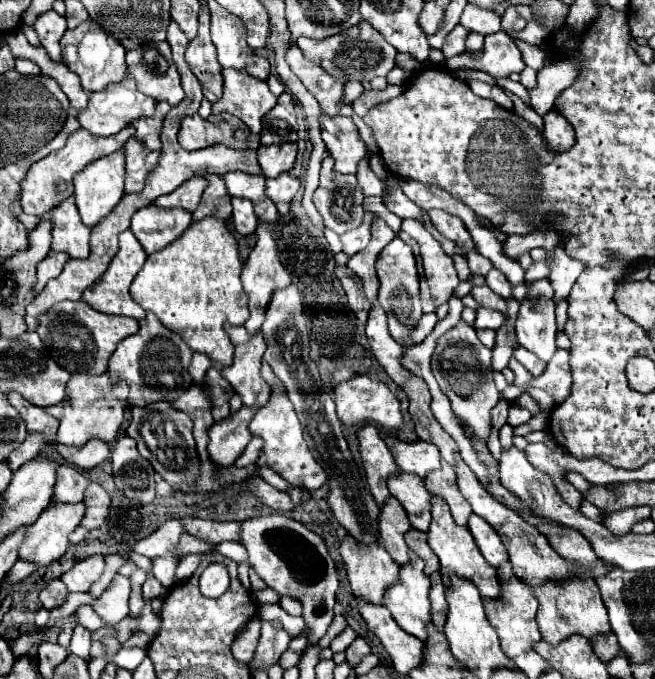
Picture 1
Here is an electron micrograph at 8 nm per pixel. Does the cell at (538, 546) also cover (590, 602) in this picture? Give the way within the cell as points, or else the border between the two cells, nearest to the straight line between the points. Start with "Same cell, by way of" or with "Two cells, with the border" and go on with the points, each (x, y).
Two cells, with the border (532, 587), (544, 585), (546, 582), (549, 581), (565, 581), (570, 577), (571, 571)

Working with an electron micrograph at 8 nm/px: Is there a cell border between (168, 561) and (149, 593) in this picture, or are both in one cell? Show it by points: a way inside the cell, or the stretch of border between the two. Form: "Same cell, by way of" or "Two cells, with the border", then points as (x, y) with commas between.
Two cells, with the border (151, 570), (152, 574), (154, 574), (156, 579), (158, 579), (162, 583), (162, 586), (164, 586), (164, 588), (166, 589)

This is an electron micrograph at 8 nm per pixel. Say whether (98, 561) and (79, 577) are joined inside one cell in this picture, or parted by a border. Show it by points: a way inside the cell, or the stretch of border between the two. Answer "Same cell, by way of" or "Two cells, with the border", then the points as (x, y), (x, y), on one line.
Same cell, by way of (91, 572)

